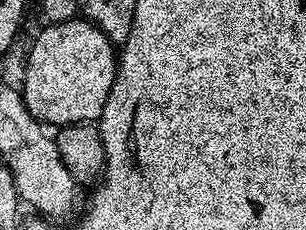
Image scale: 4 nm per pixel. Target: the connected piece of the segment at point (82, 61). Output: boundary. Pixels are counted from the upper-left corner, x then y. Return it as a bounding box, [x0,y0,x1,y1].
[24,16,117,128]

